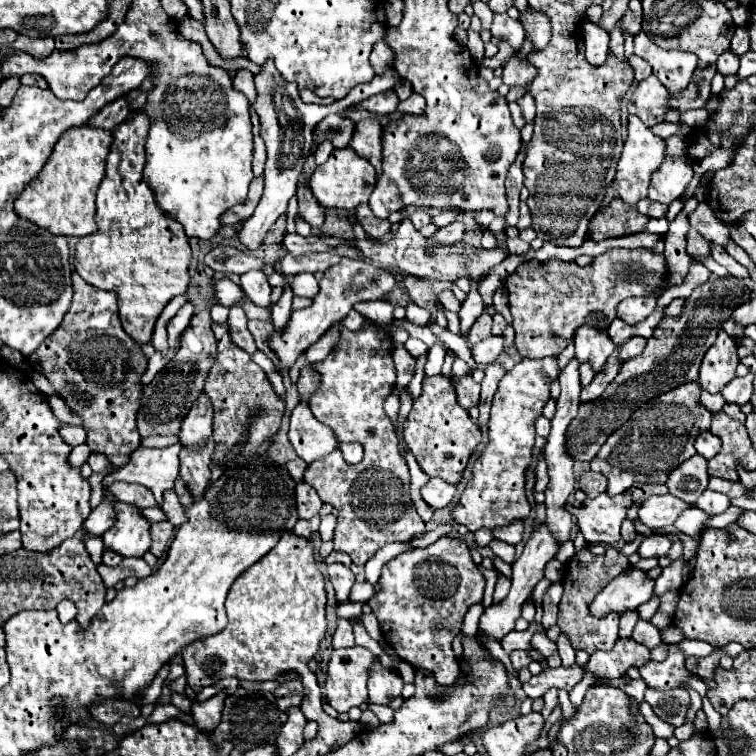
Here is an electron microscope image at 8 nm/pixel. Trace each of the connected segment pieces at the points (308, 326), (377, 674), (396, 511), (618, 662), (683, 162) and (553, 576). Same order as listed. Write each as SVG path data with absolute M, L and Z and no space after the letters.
M341 258L339 264L325 270L325 276L319 282L319 286L321 286L321 290L313 298L313 304L305 310L291 312L291 318L289 318L287 326L285 328L275 328L273 334L269 336L267 344L277 354L281 370L289 370L295 364L295 360L311 344L315 344L335 322L341 322L349 314L349 310L353 310L353 304L363 302L363 300L379 300L385 292L393 290L397 286L397 282L383 268L377 268L377 266L373 266L369 262L363 262L363 260Z
M375 656L373 664L369 668L367 686L369 686L369 702L373 702L373 704L389 704L393 698L401 696L403 680L395 670L381 666L379 658Z
M363 324L357 332L351 332L347 328L339 328L339 342L335 344L335 348L331 350L331 354L321 360L315 362L311 368L315 372L319 372L321 376L321 384L315 390L315 394L309 398L309 408L313 412L313 416L327 424L341 442L359 442L365 450L365 456L359 464L347 464L343 460L341 450L331 452L325 458L319 458L317 462L309 464L305 470L303 480L315 488L315 492L319 494L319 498L325 504L331 504L339 516L337 516L337 528L335 528L335 550L337 552L347 552L353 560L353 564L363 566L381 546L391 544L391 542L407 542L415 536L421 536L425 530L425 522L419 518L419 514L415 512L415 506L409 498L409 468L407 462L403 460L403 456L397 450L397 438L393 432L393 424L387 418L387 414L383 412L383 402L385 398L391 394L393 386L395 386L395 366L393 366L393 340L387 332L383 332L385 328L377 326L377 324Z
M617 640L617 646L609 652L597 652L589 658L587 672L595 674L597 678L607 676L609 680L621 678L627 668L643 666L649 662L649 648L637 644L635 640Z
M665 154L661 166L651 176L649 198L653 202L671 204L679 194L685 192L691 178L693 178L693 170L691 170L691 160L687 156L675 158Z
M549 560L547 566L545 566L545 578L551 580L551 582L559 582L561 580L561 570L563 570L563 564L559 560Z

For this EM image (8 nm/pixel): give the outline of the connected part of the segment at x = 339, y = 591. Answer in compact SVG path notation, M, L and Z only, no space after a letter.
M329 564L327 566L329 570L329 578L331 578L331 584L335 588L335 598L337 602L345 602L349 598L349 590L355 582L355 576L349 568L345 568L343 564Z

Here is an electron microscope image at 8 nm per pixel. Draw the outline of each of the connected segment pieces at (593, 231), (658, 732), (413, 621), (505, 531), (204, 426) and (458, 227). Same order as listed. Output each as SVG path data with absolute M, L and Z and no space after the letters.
M613 198L605 208L601 208L593 220L589 222L589 238L591 240L605 240L605 238L619 238L627 234L637 234L645 230L649 216L637 212L635 206Z
M643 702L641 706L639 706L639 712L643 714L643 718L651 724L651 728L653 728L653 732L655 732L655 736L657 738L667 738L667 736L671 736L673 734L673 726L669 726L669 724L665 724L665 722L661 722L655 714L653 714L653 710L651 710L651 706L647 704L647 702Z
M443 536L435 544L427 548L413 548L405 550L403 554L395 556L383 566L381 574L381 592L375 594L369 600L369 606L373 608L373 614L377 616L381 624L381 634L389 646L395 648L395 652L407 660L413 668L423 668L429 670L435 680L443 686L451 686L457 676L459 676L459 664L455 660L455 654L451 650L453 638L461 632L463 618L469 610L469 606L477 604L483 600L483 590L485 590L485 578L475 566L471 552L463 538L451 538Z
M517 520L511 526L505 526L501 530L493 530L493 534L497 540L503 540L507 544L519 544L523 538L523 520Z
M201 394L193 402L189 414L183 418L183 426L179 432L181 444L183 446L201 446L213 434L211 420L213 420L211 400L205 394Z
M453 222L433 234L433 238L427 238L427 246L451 246L459 242L465 236L465 226L461 222Z

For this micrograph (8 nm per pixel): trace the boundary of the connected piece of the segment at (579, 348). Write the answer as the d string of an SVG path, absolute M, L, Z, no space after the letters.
M589 316L589 322L577 330L575 338L575 358L577 362L589 362L593 372L601 372L605 360L613 354L615 346L605 330L597 330L595 316Z

